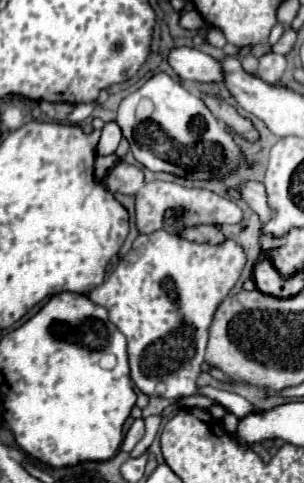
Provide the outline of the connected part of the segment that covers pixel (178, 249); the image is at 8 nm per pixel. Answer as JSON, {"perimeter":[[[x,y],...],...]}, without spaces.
{"perimeter":[[[158,230],[156,234],[138,236],[132,250],[118,262],[114,272],[88,294],[94,304],[108,310],[110,322],[126,336],[130,378],[146,396],[162,396],[168,400],[208,396],[230,406],[234,414],[244,414],[244,418],[260,414],[246,398],[196,386],[204,362],[208,326],[216,306],[230,294],[240,278],[244,264],[244,250],[234,240],[226,240],[226,244],[220,246],[196,244]]]}

